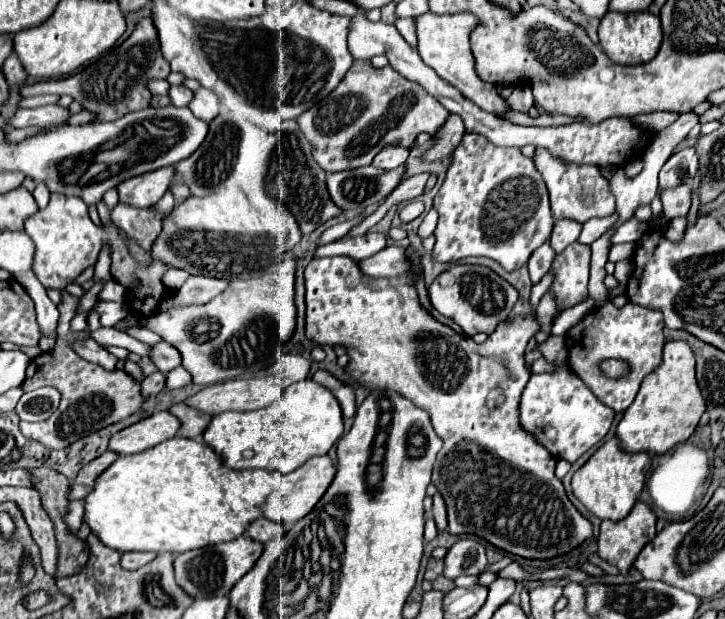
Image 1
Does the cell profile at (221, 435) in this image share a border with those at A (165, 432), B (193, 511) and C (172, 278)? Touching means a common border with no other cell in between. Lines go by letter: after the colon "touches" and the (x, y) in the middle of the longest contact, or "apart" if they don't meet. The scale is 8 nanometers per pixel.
A: apart
B: touches (223, 464)
C: apart

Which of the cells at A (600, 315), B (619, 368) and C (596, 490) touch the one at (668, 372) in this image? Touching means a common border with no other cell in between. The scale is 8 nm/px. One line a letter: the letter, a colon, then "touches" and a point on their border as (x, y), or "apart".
A: touches (647, 376)
B: apart
C: touches (632, 452)

